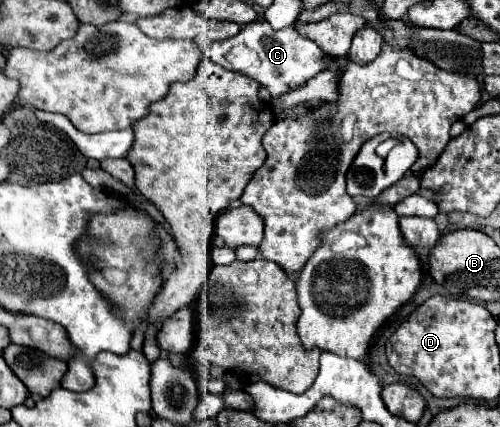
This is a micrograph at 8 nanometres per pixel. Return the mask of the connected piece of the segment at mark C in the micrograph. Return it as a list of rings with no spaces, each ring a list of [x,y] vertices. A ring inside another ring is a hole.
[[[255,21],[255,25],[247,25],[235,37],[223,41],[225,41],[225,61],[227,61],[225,69],[243,73],[259,81],[263,87],[271,91],[273,97],[277,97],[279,93],[287,93],[287,89],[295,89],[295,85],[301,85],[303,81],[309,81],[331,59],[313,41],[301,37],[295,31],[295,27],[285,27],[275,31],[267,21]]]

